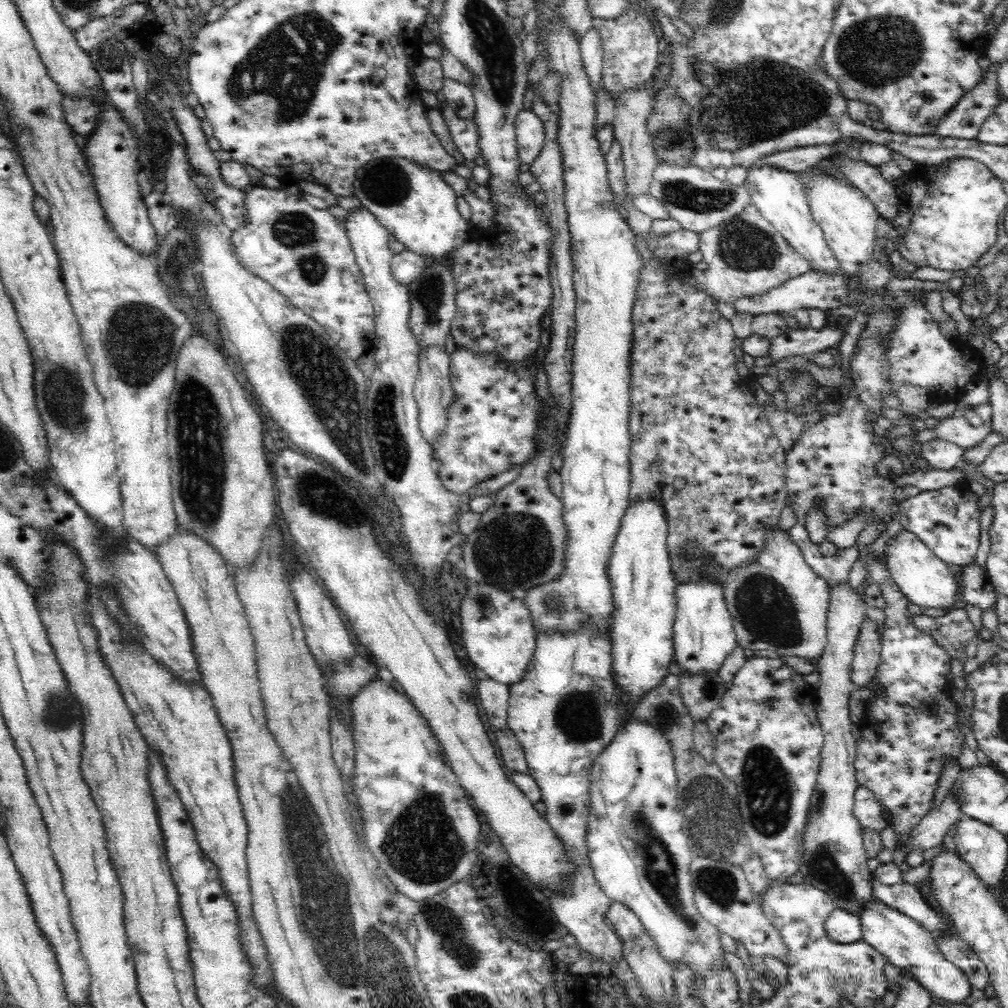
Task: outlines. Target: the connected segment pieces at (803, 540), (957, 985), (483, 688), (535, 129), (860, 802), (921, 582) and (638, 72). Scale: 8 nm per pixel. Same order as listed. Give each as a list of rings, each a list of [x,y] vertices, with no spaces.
[[[796,521],[788,531],[792,543],[796,543],[802,551],[806,564],[829,584],[834,582],[842,582],[848,580],[848,571],[852,568],[852,564],[858,558],[858,549],[856,547],[837,549],[837,553],[833,557],[825,557],[820,553],[819,547],[816,547],[808,533],[806,533],[805,523]]]
[[[868,900],[856,915],[860,921],[862,941],[880,952],[888,963],[902,969],[904,974],[908,974],[932,996],[950,1003],[962,1002],[970,996],[972,987],[966,976],[960,973],[960,969],[954,966],[949,957],[942,955],[936,943],[936,935],[925,930],[920,922],[879,900]]]
[[[482,677],[476,683],[476,696],[480,696],[480,706],[486,712],[490,726],[496,731],[506,732],[507,710],[509,707],[509,686],[500,684],[490,678]]]
[[[524,109],[516,117],[515,128],[520,160],[523,164],[532,164],[542,150],[545,139],[544,124],[534,112]]]
[[[858,784],[853,799],[853,814],[863,829],[872,829],[880,833],[889,825],[883,807],[870,789]]]
[[[904,529],[898,537],[890,538],[887,543],[887,569],[908,602],[912,602],[921,609],[940,609],[948,613],[958,610],[954,608],[954,604],[960,598],[958,596],[959,584],[949,565],[932,553],[932,550],[928,549],[918,537]]]
[[[630,7],[618,15],[618,18],[592,18],[591,28],[596,29],[602,43],[603,89],[616,106],[624,91],[647,84],[652,79],[658,64],[658,37],[650,20]]]

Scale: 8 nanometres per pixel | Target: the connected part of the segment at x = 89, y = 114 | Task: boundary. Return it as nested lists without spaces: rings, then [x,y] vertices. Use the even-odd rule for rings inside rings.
[[[63,97],[62,108],[65,122],[70,126],[73,135],[87,136],[93,132],[98,119],[98,105],[82,97]]]

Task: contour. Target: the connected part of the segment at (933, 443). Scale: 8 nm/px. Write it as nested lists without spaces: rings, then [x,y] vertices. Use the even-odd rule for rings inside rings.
[[[936,438],[923,443],[921,454],[930,463],[929,467],[944,470],[958,468],[966,450],[953,442]]]

